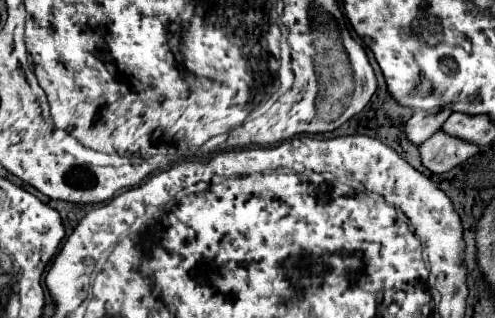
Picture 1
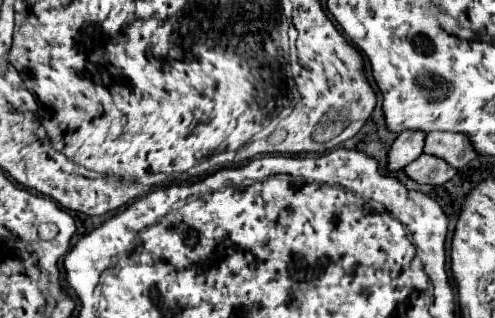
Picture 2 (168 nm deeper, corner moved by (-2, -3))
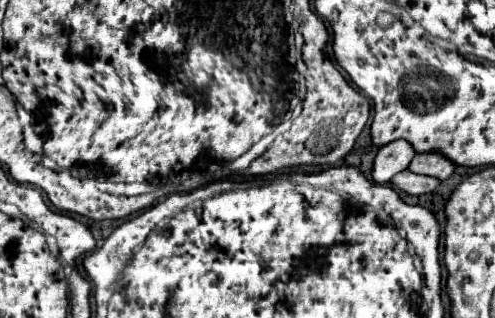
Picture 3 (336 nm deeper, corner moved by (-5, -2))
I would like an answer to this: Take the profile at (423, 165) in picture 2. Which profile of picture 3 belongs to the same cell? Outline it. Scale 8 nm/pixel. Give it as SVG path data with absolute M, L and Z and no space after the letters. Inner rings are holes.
M402 171L398 175L394 175L392 179L392 185L396 185L400 191L408 193L408 195L424 195L424 193L432 193L440 181L434 179L434 177L428 177L428 175L416 175L412 171Z

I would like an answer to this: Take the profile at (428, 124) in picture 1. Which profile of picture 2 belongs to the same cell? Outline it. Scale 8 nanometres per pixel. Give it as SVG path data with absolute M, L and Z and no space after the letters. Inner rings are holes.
M407 130L401 132L397 136L397 140L391 146L389 152L389 160L387 160L387 168L391 172L405 168L409 162L413 162L415 158L419 158L423 154L423 144L425 144L425 132L415 132L415 130Z

